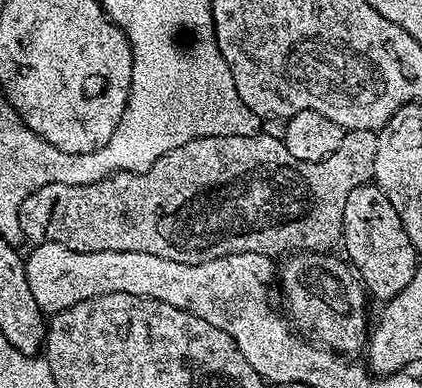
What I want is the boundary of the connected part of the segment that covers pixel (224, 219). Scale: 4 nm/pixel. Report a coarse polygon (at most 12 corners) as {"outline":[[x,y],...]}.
{"outline":[[377,133],[200,137],[47,183],[22,238],[207,263],[341,241]]}

